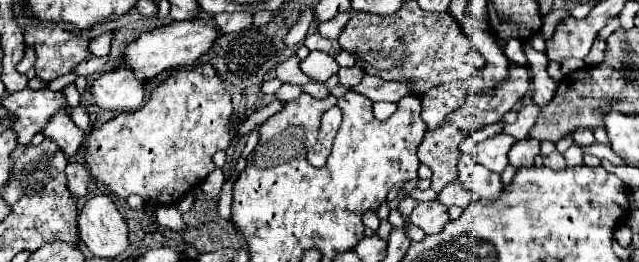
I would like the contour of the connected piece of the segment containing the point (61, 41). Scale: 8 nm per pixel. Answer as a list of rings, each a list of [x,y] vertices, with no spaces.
[[[33,23],[25,33],[25,43],[35,47],[37,77],[47,83],[57,79],[59,75],[71,73],[75,65],[91,55],[87,49],[89,39],[61,31],[53,23]]]

